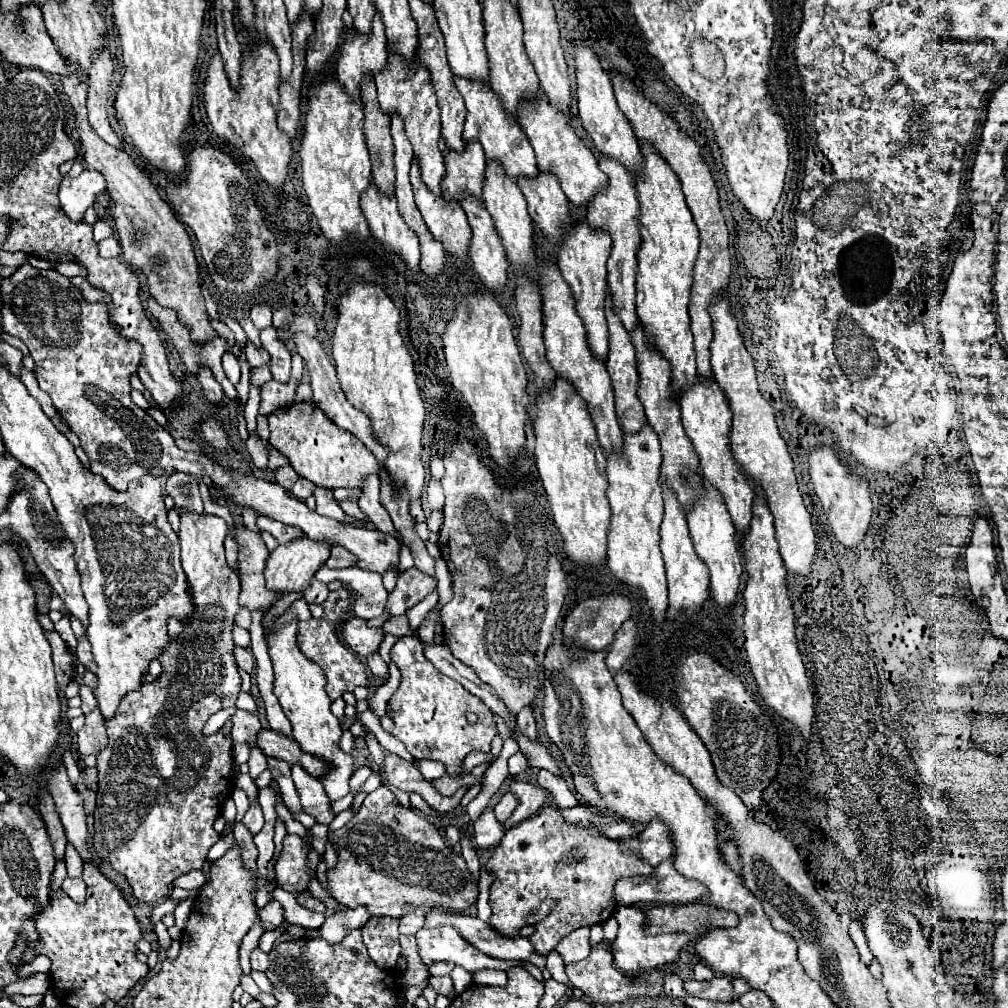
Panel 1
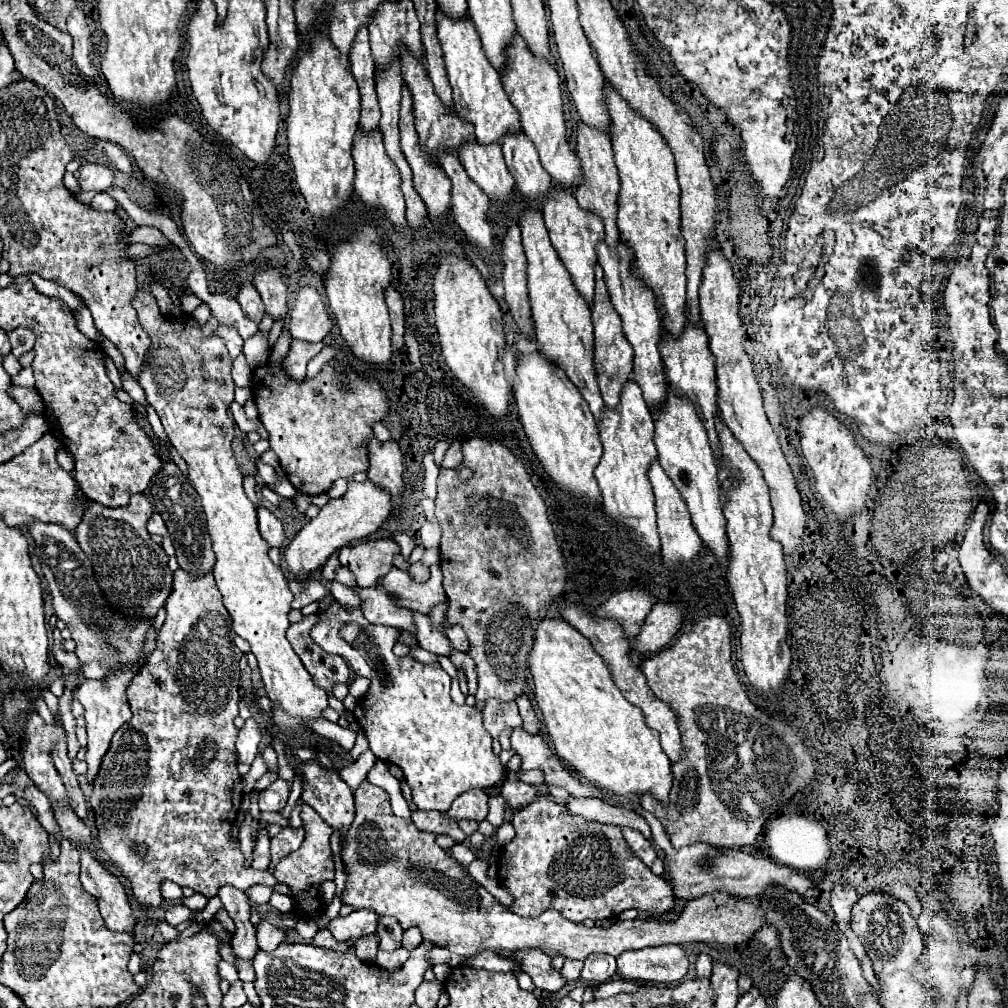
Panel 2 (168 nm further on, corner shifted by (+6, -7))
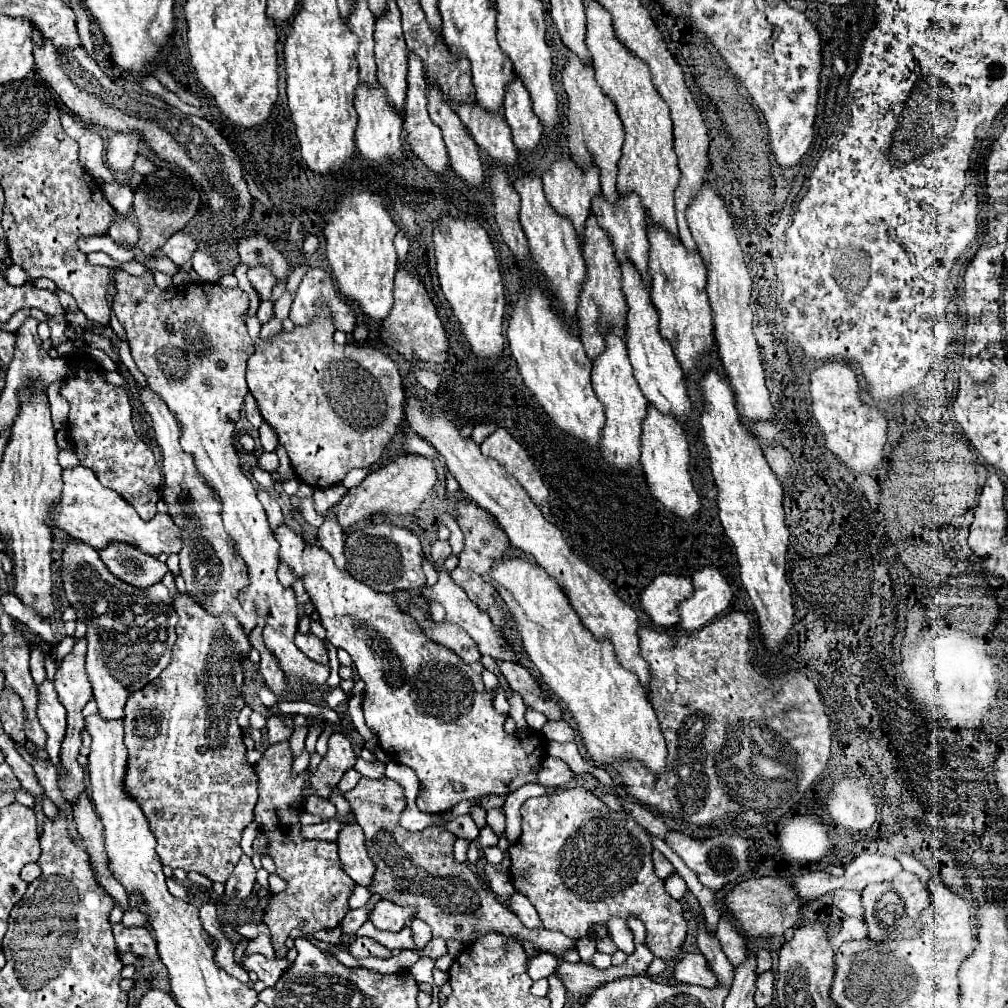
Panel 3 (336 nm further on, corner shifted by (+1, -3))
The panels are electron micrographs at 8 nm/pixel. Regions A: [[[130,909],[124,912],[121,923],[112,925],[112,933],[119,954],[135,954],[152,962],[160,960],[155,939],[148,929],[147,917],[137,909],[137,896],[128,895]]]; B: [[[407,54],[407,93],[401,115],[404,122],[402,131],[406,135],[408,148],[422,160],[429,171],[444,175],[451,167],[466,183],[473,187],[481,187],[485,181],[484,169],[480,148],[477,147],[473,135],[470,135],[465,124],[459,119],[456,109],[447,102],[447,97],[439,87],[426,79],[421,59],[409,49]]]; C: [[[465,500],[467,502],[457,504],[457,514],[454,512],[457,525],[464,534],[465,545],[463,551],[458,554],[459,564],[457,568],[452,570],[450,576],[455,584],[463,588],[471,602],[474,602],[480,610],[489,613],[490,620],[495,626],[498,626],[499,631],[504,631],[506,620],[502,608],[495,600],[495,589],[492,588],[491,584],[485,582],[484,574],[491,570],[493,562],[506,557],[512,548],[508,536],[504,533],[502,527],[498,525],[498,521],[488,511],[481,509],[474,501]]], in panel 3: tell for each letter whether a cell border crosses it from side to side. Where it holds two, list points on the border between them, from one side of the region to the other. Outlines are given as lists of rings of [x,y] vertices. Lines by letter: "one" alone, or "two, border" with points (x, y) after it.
A: two, border (121, 923), (123, 922), (127, 926), (147, 927)
B: two, border (429, 82), (426, 85), (426, 111), (430, 120), (440, 130), (450, 166)
C: one

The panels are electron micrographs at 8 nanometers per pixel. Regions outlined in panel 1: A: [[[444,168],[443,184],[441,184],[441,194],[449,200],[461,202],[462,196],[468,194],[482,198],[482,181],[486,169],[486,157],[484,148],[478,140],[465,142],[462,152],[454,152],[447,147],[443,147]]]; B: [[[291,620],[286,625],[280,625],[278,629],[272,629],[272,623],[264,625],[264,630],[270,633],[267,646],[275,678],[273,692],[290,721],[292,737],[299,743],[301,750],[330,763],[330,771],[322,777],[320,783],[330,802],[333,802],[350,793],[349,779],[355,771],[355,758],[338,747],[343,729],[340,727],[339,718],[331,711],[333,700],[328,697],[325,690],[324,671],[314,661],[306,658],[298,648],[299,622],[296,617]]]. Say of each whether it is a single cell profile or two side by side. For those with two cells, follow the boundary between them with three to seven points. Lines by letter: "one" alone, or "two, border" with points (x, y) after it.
A: one
B: one

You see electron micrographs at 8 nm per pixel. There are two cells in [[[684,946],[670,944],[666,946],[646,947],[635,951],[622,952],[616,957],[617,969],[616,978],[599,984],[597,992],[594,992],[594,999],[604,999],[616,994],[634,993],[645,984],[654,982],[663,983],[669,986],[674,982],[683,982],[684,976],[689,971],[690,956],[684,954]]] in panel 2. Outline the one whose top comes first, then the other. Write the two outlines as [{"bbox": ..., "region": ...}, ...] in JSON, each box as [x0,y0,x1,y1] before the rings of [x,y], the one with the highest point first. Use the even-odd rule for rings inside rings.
[{"bbox":[616,944,690,986],"region":[[[670,944],[622,952],[616,957],[616,978],[645,984],[659,982],[665,986],[683,982],[690,959],[684,950],[684,946]]]},{"bbox":[594,978,645,999],"region":[[[619,978],[611,979],[610,981],[599,984],[597,992],[594,992],[594,999],[604,999],[616,994],[634,993],[642,988],[645,983],[637,983],[632,981],[624,981]]]}]

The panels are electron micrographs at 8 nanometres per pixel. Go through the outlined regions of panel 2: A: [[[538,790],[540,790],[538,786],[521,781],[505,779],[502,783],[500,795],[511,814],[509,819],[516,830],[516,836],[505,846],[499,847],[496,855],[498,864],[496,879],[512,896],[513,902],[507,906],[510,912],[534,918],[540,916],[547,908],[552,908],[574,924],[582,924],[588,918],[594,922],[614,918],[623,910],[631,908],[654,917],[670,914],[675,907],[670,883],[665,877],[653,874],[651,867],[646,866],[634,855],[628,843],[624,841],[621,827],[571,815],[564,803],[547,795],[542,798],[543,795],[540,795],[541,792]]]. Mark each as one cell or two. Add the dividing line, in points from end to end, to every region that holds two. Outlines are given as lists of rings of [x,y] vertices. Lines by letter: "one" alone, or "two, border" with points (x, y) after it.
A: two, border (540, 795), (525, 805), (511, 814)

